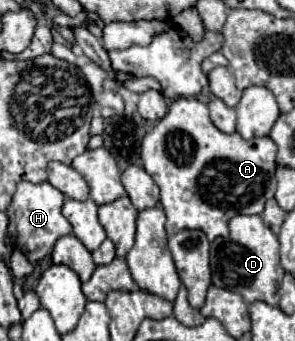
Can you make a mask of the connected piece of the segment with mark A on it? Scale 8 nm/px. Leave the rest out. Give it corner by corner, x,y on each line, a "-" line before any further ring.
181,97
181,99
173,101
171,107
169,107
169,113
145,135
143,147
141,147
143,167
145,167
145,171
155,179
155,183
157,183
159,189
161,189
161,205
163,205
163,209
165,209
165,213
167,213
167,223
165,223
167,235
175,235
175,233
181,231
181,229
201,229
201,231
207,235
207,239
213,241
213,239
217,239
217,237
227,237
227,235
229,235
227,223
229,223
231,217
235,217
235,215
239,215
239,213
245,213
245,215
261,213
265,201
275,195
275,187
277,187
277,181
275,181
275,165
277,165
277,163
275,163
275,155
277,155
277,147
275,147
275,143
273,143
269,137
255,137
255,139
249,139
249,141
247,141
247,139
243,139
239,133
227,135
227,133
219,131
219,129
211,123
211,119
209,119
209,109
207,109
207,105
201,103
199,99
195,99
195,97

